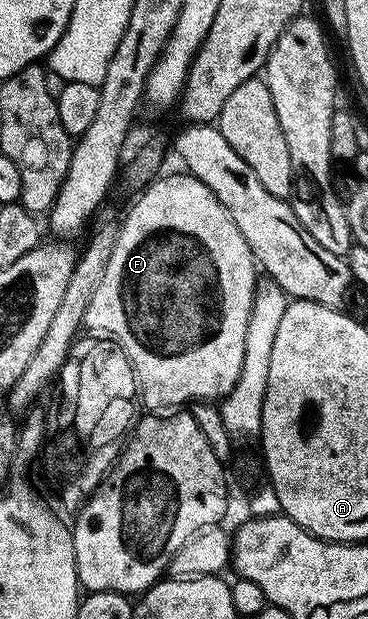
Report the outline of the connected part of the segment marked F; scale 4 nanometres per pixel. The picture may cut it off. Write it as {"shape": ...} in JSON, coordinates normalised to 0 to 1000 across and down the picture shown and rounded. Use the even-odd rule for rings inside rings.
{"shape":[[[508,278],[467,281],[459,288],[427,286],[391,302],[380,320],[348,339],[348,347],[321,365],[310,409],[299,412],[299,426],[288,426],[288,441],[277,444],[277,459],[266,459],[266,472],[255,472],[255,485],[245,485],[245,498],[234,498],[228,527],[264,533],[272,543],[299,543],[321,557],[334,559],[345,575],[359,580],[361,601],[375,606],[375,643],[402,656],[438,656],[438,664],[457,666],[470,659],[500,659],[524,649],[606,646],[633,630],[636,620],[663,593],[668,569],[668,536],[679,523],[685,486],[701,460],[701,431],[658,375],[647,375],[647,362],[625,355],[625,342],[549,297],[549,291],[524,288]]]}

